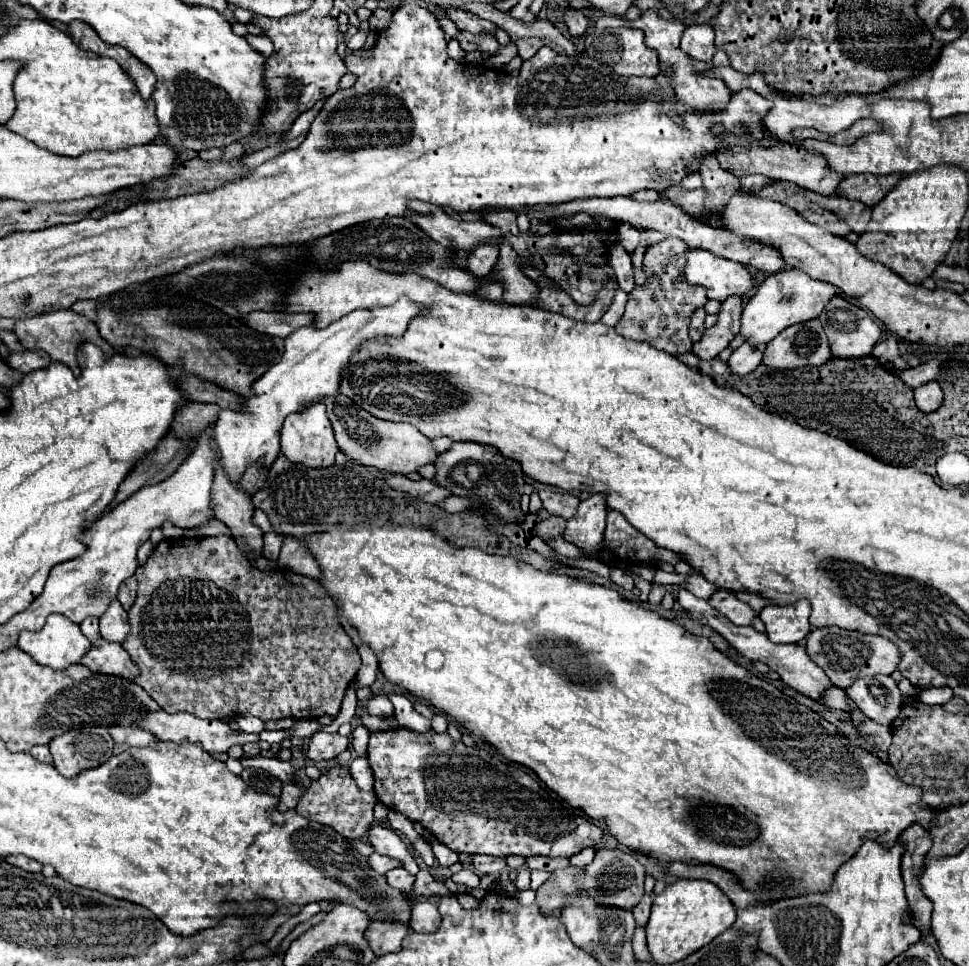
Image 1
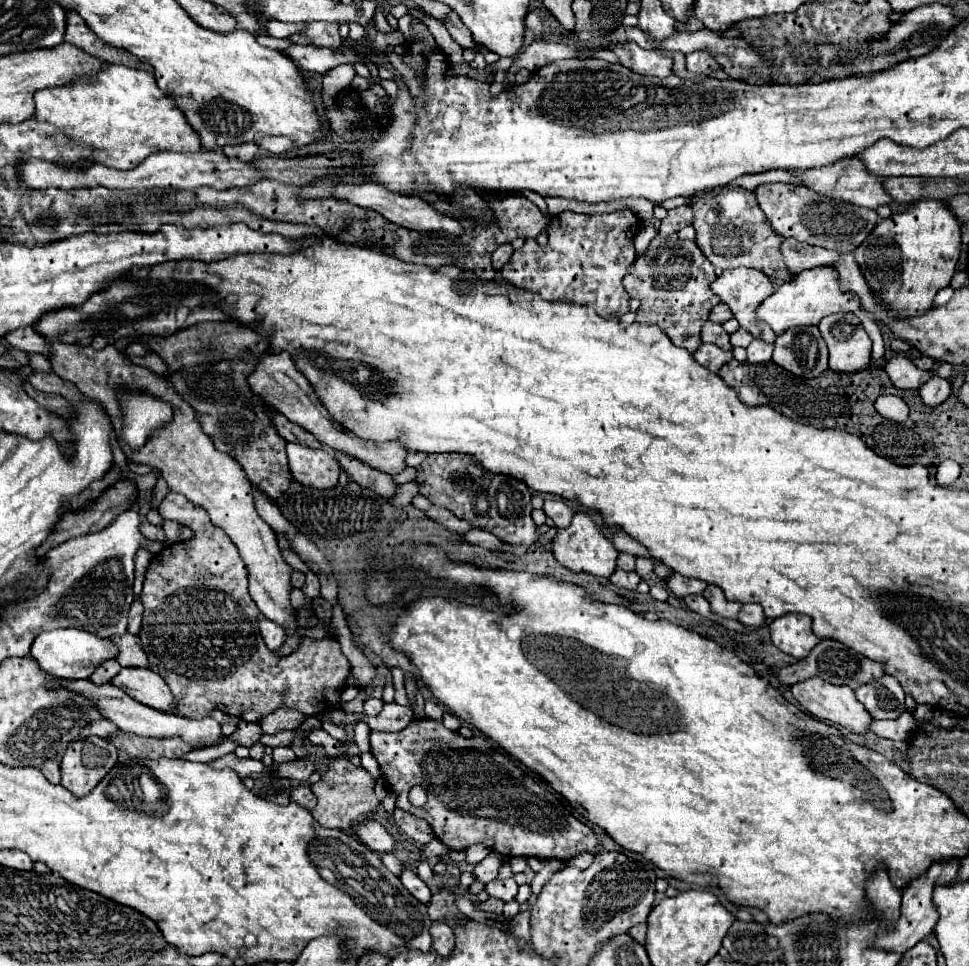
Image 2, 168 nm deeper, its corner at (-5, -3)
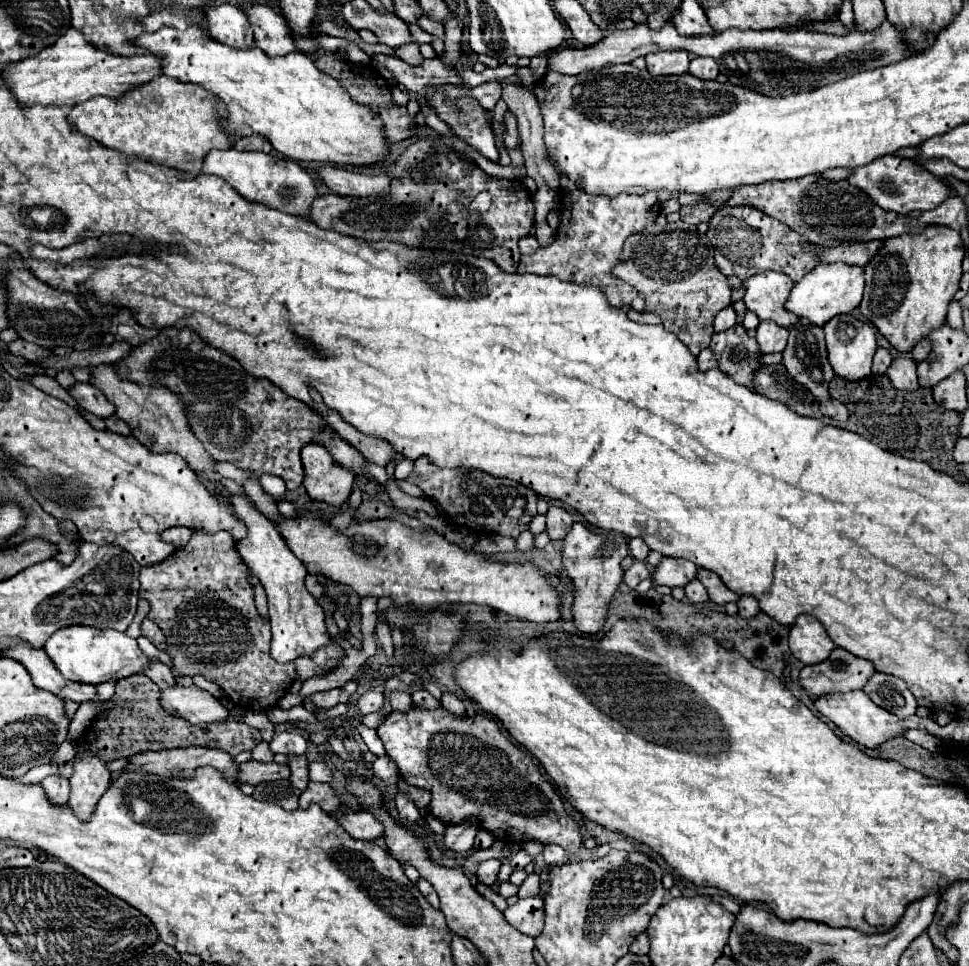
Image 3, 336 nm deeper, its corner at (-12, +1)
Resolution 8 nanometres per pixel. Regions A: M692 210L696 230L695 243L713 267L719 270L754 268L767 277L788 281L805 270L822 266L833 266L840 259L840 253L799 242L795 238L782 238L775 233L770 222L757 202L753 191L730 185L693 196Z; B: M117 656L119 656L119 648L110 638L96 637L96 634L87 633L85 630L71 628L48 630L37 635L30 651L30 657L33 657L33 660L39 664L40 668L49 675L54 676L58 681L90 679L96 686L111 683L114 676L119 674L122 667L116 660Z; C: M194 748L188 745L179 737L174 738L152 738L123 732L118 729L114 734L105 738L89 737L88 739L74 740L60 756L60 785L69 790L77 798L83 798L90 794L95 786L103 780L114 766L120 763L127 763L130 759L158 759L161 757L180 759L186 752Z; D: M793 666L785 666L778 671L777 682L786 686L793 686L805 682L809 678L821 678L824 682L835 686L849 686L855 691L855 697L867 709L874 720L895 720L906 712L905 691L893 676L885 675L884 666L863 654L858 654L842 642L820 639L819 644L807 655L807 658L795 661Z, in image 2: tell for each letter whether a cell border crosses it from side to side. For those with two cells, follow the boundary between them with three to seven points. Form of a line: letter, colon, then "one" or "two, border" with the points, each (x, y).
A: two, border (784, 239), (779, 246), (779, 252), (782, 255), (783, 262), (795, 274)
B: two, border (115, 659), (105, 660), (94, 670), (89, 678)
C: two, border (105, 739), (116, 749), (119, 761)
D: two, border (884, 675), (871, 682), (862, 683), (854, 690)

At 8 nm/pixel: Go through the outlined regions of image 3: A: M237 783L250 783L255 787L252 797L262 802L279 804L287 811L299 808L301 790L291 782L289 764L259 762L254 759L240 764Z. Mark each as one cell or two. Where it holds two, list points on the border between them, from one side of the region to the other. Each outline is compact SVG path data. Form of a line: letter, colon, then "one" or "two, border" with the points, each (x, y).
A: two, border (288, 779), (261, 781), (255, 787)

